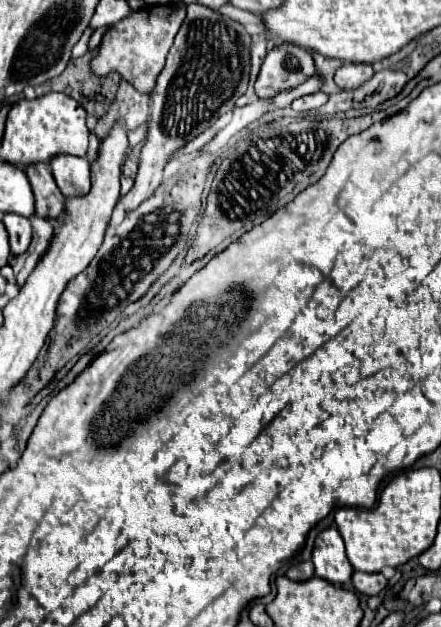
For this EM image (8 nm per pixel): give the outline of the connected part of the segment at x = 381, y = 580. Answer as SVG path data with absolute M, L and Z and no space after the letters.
M354 571L352 583L358 593L364 595L378 595L386 587L386 577L382 573L364 573L364 571Z

